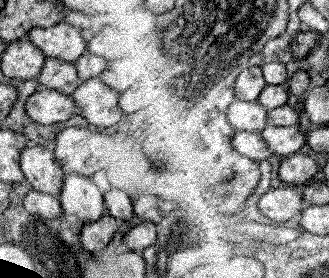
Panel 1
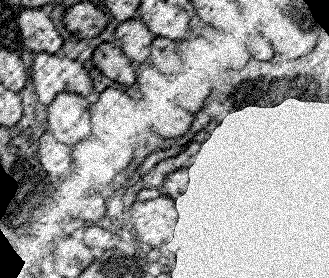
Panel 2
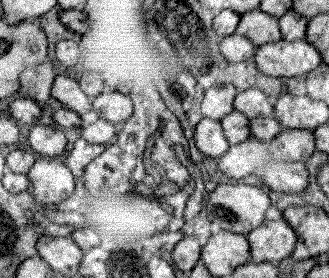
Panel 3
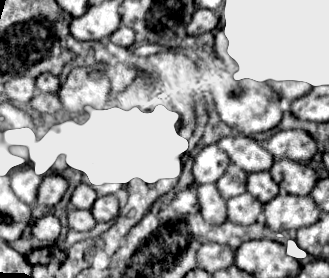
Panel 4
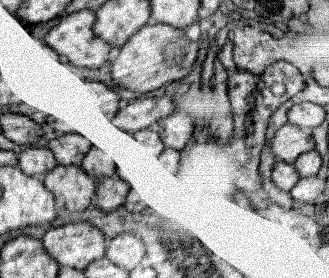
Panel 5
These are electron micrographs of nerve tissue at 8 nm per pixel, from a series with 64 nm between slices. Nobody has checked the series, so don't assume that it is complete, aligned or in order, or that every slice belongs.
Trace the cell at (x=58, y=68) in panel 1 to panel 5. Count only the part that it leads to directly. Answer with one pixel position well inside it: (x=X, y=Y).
(x=69, y=150)

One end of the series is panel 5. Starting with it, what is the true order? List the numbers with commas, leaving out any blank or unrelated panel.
5, 2, 4, 3, 1

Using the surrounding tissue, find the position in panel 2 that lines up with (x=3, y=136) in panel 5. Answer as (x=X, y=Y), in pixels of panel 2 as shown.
(x=87, y=1)

